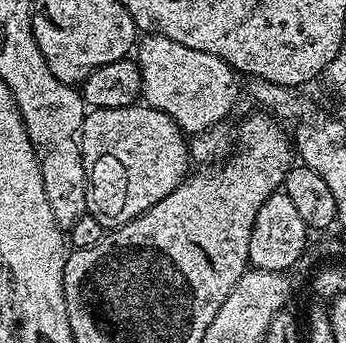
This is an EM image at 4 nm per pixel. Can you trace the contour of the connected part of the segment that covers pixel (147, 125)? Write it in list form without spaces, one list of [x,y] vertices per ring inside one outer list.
[[[146,103],[126,105],[120,109],[91,109],[83,118],[81,144],[83,166],[87,172],[87,212],[107,231],[141,216],[146,209],[172,193],[189,173],[188,138],[176,121],[169,119],[169,115]]]

